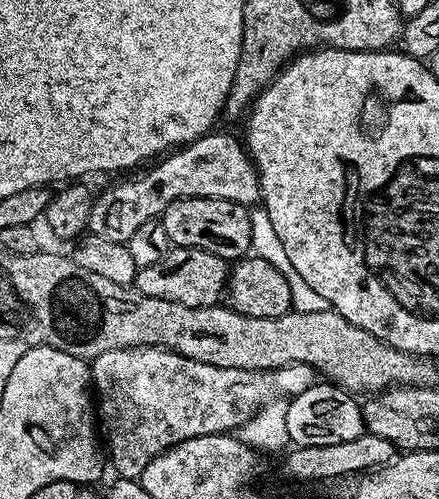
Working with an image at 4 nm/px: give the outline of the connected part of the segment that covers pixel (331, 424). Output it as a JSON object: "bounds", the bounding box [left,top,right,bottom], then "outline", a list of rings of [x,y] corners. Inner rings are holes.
{"bounds":[285,382,366,448],"outline":[[[329,382],[314,383],[303,394],[292,397],[285,410],[285,421],[289,440],[298,448],[351,442],[351,438],[359,438],[366,431],[358,397]]]}

